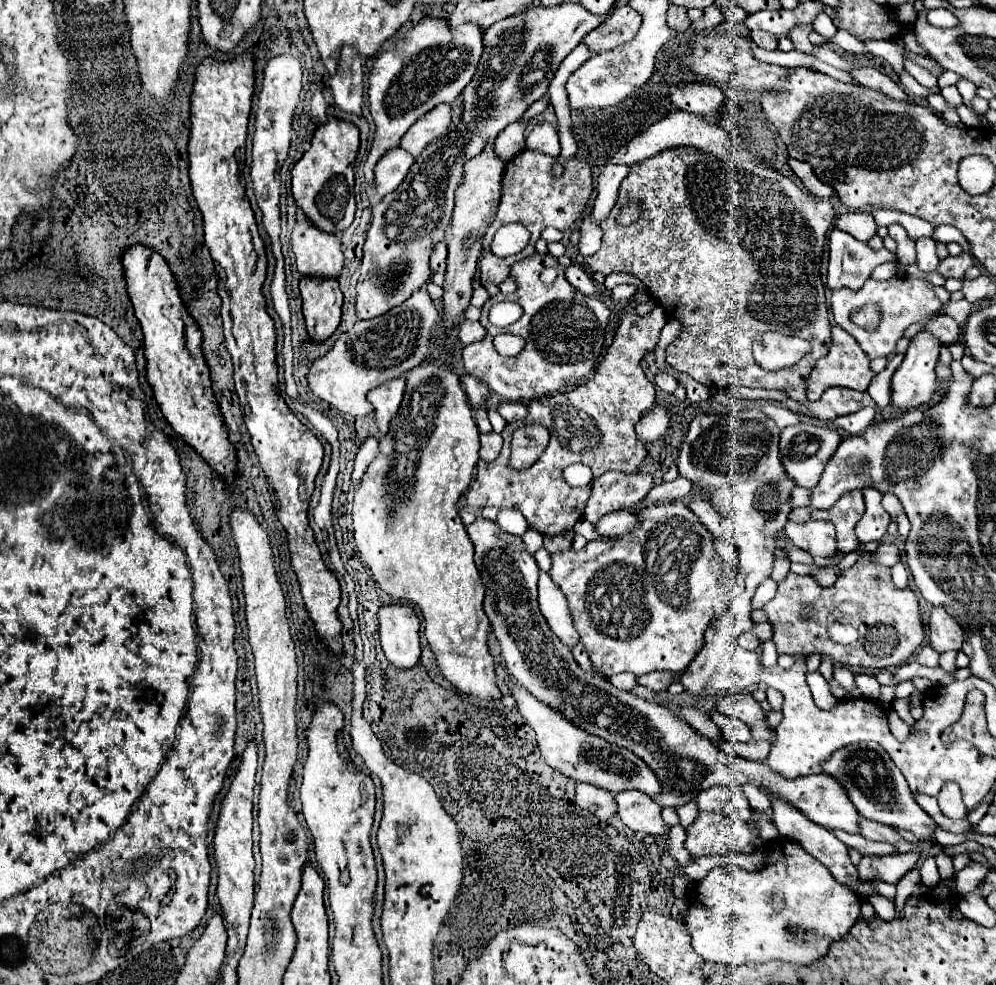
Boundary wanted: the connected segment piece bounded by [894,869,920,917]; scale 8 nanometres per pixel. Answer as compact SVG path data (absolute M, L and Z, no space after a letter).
M918 869L908 871L908 873L900 879L900 883L896 886L896 897L894 899L896 917L900 917L902 915L906 900L910 897L912 887L914 887L916 883L920 883L920 873L918 873Z

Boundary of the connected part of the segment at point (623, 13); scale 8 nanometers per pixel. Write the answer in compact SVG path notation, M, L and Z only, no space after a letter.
M620 7L616 13L612 13L600 27L596 27L588 37L584 37L584 45L590 49L590 55L606 53L608 49L614 49L616 45L622 45L630 41L640 27L642 17L632 7Z

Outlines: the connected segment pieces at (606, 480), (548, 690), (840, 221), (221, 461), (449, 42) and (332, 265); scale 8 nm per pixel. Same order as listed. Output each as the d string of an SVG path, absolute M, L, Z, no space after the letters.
M604 473L594 481L592 495L588 499L584 519L596 523L600 517L636 507L652 489L652 475L648 473Z
M476 517L466 531L474 543L474 561L486 587L484 611L490 619L492 633L500 643L510 675L538 701L552 705L552 709L560 709L560 713L564 713L568 721L576 723L576 727L626 747L640 759L648 761L648 767L658 775L664 787L664 791L656 797L658 805L680 807L696 799L696 795L708 787L752 783L764 789L768 799L770 795L776 795L790 801L810 821L824 825L830 831L842 829L846 833L860 833L860 813L836 777L820 773L788 781L763 762L726 755L664 705L650 703L634 693L616 689L608 679L584 673L574 661L570 649L552 633L552 629L548 629L548 623L538 609L536 581L540 569L534 557L526 551L522 539L502 533L494 521L486 521L484 517Z
M854 211L854 213L844 213L836 219L836 229L850 233L858 241L868 243L876 235L876 223L870 213Z
M132 245L122 255L124 281L130 301L134 305L136 319L144 331L144 355L148 359L148 383L154 389L154 397L174 427L174 431L192 445L206 463L220 475L220 479L232 481L236 475L236 449L228 441L220 409L216 405L212 383L208 377L208 365L200 349L200 331L184 299L180 297L178 283L168 263L148 245Z
M424 17L402 41L396 43L394 49L378 55L368 79L370 115L376 123L376 137L364 163L364 175L370 185L376 161L380 161L388 149L400 147L400 139L410 125L438 103L452 103L464 91L464 87L472 81L480 55L482 29L468 23L450 31L446 19L440 17Z
M302 211L296 215L296 225L292 231L292 251L296 255L296 265L302 277L318 279L338 279L344 255L340 243L330 233L316 229Z

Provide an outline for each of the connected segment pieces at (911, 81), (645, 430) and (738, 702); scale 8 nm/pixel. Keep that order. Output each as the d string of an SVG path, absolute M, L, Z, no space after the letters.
M903 70L899 77L904 89L910 94L926 98L930 93L940 93L938 87L929 89L917 83L917 81L906 70Z
M654 407L654 411L646 413L642 417L642 421L636 425L636 437L648 445L654 439L660 439L666 435L668 431L668 423L670 423L670 413L666 407Z
M750 693L728 695L718 705L718 711L728 717L736 717L736 719L746 721L752 727L754 739L772 739L774 737L774 733L768 729L768 725L764 721L764 711L760 709L758 701Z

